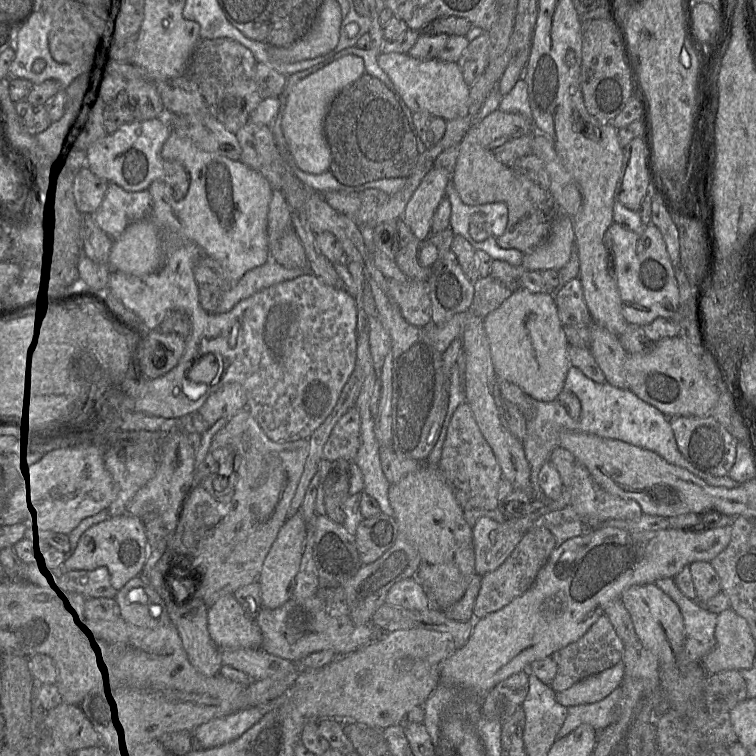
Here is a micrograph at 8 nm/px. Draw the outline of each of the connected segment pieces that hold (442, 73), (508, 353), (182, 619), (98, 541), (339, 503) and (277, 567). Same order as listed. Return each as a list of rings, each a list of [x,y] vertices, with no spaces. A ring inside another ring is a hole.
[[[380,53],[378,65],[387,74],[406,105],[414,112],[427,111],[450,121],[458,117],[468,116],[468,101],[470,86],[464,81],[462,72],[457,63],[442,62],[438,59],[419,60],[408,54]]]
[[[517,289],[497,309],[487,314],[483,323],[497,377],[514,383],[537,401],[549,402],[557,399],[564,387],[570,359],[569,344],[558,315],[554,293]]]
[[[191,599],[190,603],[180,606],[174,600],[169,602],[171,620],[194,668],[205,676],[219,674],[223,666],[222,656],[209,633],[209,607],[200,599]]]
[[[125,513],[109,517],[87,529],[81,535],[75,551],[59,567],[93,570],[104,566],[109,569],[111,584],[118,591],[129,580],[142,574],[148,559],[148,547],[147,533],[141,518]]]
[[[346,459],[332,461],[322,485],[326,514],[339,524],[345,520],[343,504],[349,496],[351,462]]]
[[[299,511],[288,517],[282,525],[257,578],[261,588],[262,608],[276,609],[292,598],[304,551],[306,531],[307,523]]]

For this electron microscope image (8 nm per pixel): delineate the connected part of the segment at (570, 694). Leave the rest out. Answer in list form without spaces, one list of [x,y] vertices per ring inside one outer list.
[[[623,661],[598,674],[588,676],[570,688],[556,692],[556,701],[565,707],[599,702],[618,688],[625,676]]]

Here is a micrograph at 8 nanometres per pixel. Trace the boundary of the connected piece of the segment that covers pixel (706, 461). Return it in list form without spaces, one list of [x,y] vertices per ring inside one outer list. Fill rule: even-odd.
[[[712,416],[669,417],[681,454],[693,466],[712,476],[725,476],[734,465],[737,440]]]

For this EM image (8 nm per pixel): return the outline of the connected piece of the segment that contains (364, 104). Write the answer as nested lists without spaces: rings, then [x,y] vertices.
[[[363,74],[333,98],[324,117],[324,132],[331,151],[329,170],[347,186],[385,178],[407,179],[420,155],[407,117],[394,94],[369,74]]]

